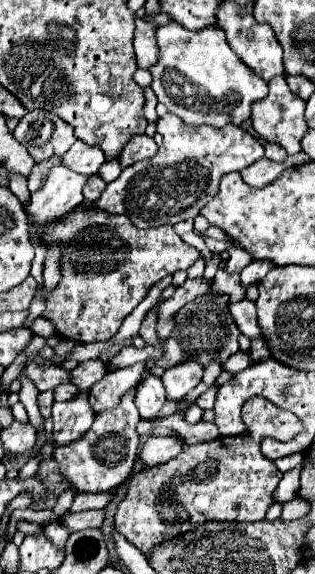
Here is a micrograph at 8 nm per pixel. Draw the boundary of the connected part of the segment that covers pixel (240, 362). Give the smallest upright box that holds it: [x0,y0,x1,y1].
[223,351,251,373]

